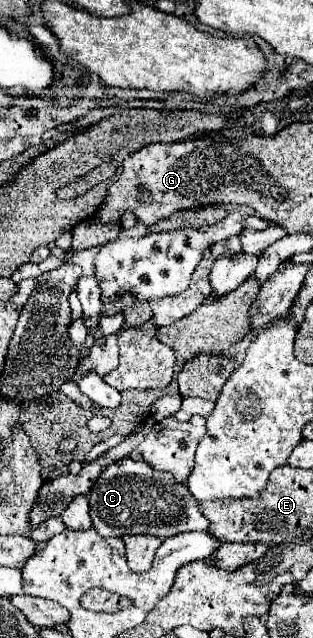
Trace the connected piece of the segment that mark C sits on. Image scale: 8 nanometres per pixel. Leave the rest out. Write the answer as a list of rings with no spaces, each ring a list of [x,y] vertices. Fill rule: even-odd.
[[[130,458],[116,460],[102,470],[92,484],[88,502],[92,526],[104,538],[126,534],[152,534],[166,538],[180,532],[208,530],[208,520],[202,516],[198,500],[194,500],[186,484],[176,484],[170,474],[156,472],[146,462],[134,462]]]

